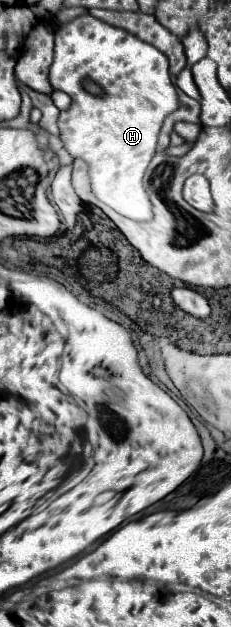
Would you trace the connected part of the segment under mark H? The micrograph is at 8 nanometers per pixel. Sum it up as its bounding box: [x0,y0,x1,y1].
[49,16,179,222]

